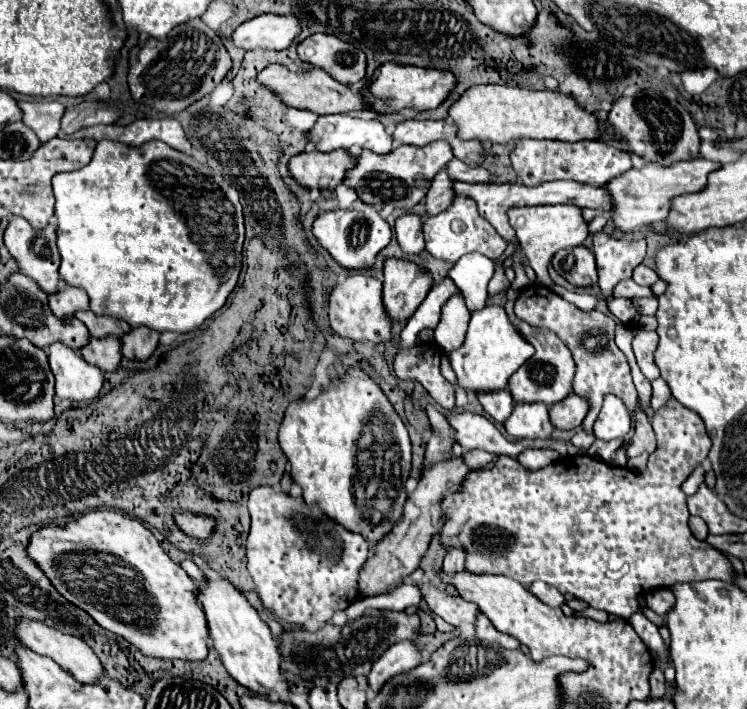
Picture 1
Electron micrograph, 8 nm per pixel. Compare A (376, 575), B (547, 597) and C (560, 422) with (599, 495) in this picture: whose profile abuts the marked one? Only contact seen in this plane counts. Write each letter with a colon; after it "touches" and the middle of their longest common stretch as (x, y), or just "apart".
A: touches (446, 495)
B: touches (548, 584)
C: apart

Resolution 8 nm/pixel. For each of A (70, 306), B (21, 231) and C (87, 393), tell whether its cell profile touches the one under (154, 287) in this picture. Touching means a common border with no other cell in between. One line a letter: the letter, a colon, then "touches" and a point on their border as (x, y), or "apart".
A: touches (82, 288)
B: touches (59, 255)
C: apart

